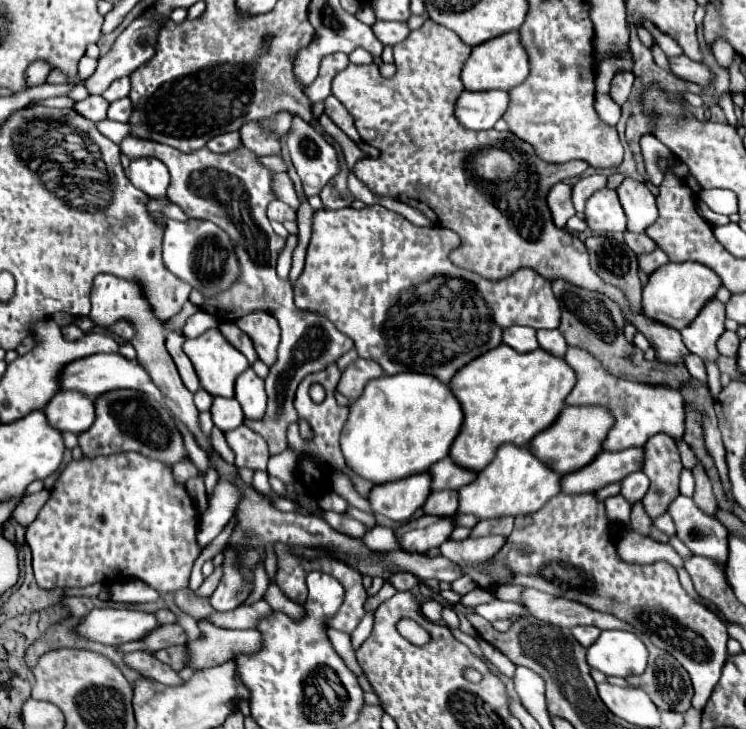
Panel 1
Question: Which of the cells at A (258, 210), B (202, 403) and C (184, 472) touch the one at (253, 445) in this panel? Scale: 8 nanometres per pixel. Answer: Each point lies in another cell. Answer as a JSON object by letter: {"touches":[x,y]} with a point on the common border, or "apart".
{"A":{"touches":[259,435]},"B":"apart","C":"apart"}

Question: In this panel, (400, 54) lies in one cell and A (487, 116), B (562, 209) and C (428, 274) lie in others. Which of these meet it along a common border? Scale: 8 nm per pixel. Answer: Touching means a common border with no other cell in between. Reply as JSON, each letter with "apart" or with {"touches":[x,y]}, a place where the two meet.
{"A":{"touches":[459,122]},"B":{"touches":[549,207]},"C":{"touches":[479,273]}}

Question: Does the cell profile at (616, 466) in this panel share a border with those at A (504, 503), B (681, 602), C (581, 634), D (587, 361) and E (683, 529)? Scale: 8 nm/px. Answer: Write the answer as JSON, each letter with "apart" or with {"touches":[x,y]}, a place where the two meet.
{"A":{"touches":[559,483]},"B":{"touches":[576,493]},"C":"apart","D":{"touches":[621,449]},"E":"apart"}

